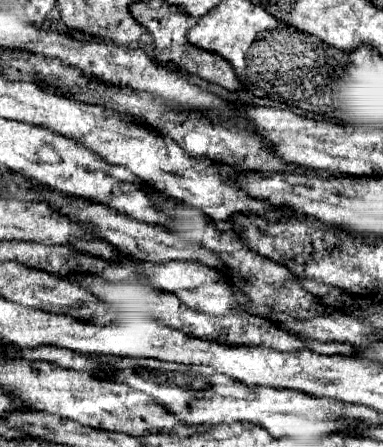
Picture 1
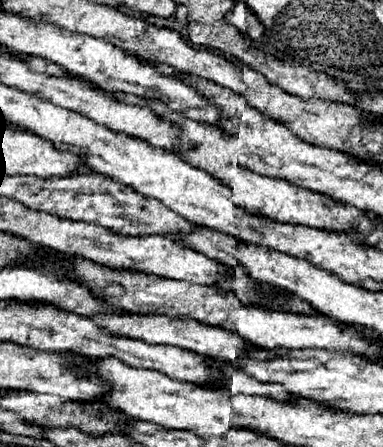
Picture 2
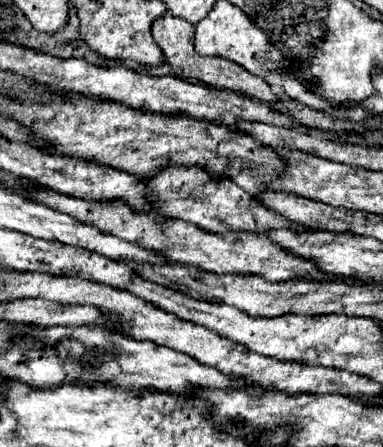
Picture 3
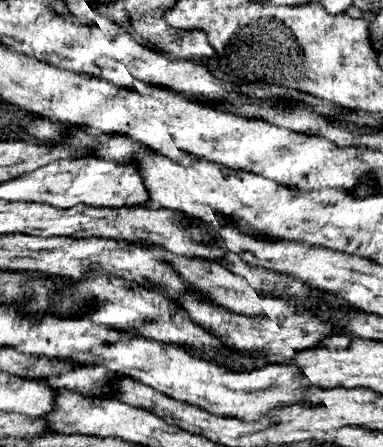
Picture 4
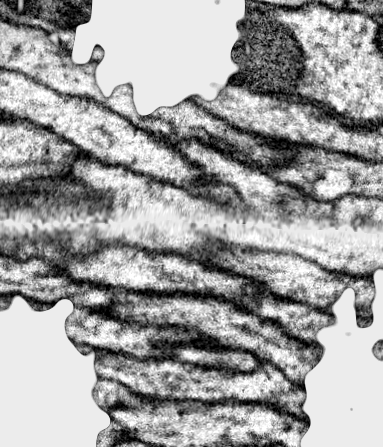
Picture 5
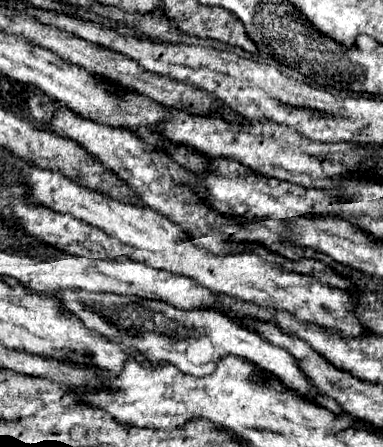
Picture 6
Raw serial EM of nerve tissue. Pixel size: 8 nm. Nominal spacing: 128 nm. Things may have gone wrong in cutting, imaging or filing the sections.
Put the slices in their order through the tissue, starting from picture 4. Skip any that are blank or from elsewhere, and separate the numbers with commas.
4, 5, 2, 1, 6, 3

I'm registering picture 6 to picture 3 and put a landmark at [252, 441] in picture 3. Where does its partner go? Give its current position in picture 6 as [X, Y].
[260, 402]

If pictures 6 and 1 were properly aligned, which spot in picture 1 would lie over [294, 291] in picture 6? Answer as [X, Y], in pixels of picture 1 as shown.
[275, 331]

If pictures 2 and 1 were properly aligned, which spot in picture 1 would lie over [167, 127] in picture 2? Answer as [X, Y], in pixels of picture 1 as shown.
[136, 146]

